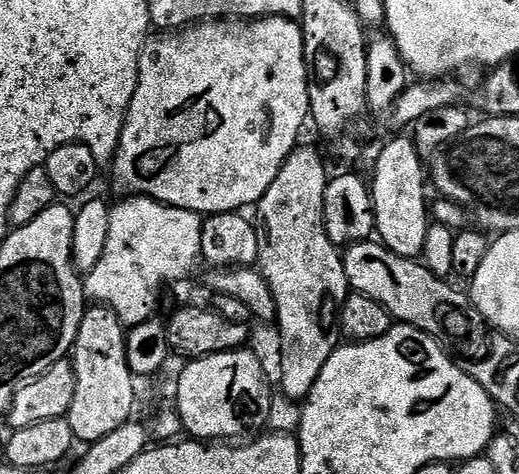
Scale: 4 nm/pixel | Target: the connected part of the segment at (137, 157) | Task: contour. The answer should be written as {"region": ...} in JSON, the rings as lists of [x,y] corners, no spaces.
{"region":[[[287,16],[215,18],[175,32],[166,30],[161,34],[151,35],[140,50],[136,94],[132,94],[118,149],[112,157],[114,180],[126,191],[123,193],[150,196],[153,200],[167,204],[169,208],[187,208],[188,211],[199,214],[238,212],[242,206],[257,204],[264,198],[268,186],[276,182],[284,162],[299,147],[298,135],[301,134],[302,127],[308,124],[309,114],[309,72],[304,58],[302,27],[295,19]]]}

